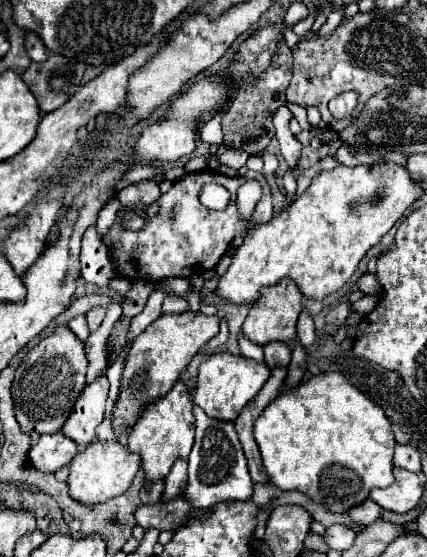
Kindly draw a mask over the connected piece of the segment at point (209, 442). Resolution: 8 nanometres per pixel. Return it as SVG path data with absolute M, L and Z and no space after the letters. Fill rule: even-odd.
M195 406L193 412L197 420L197 434L189 454L189 484L183 492L183 498L193 508L211 508L213 504L229 500L249 500L253 494L253 480L249 476L247 460L243 456L243 448L233 422L209 418L199 406Z

